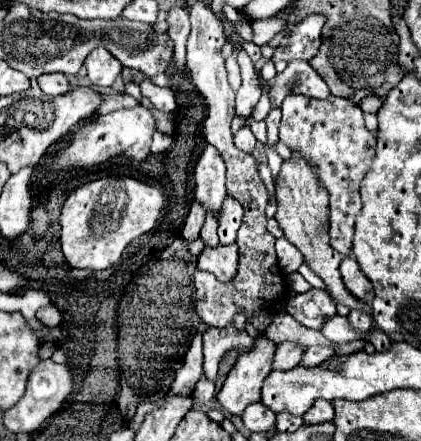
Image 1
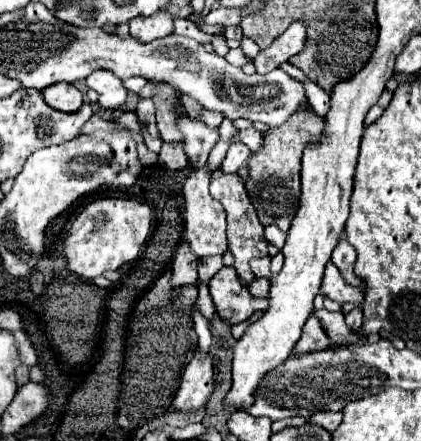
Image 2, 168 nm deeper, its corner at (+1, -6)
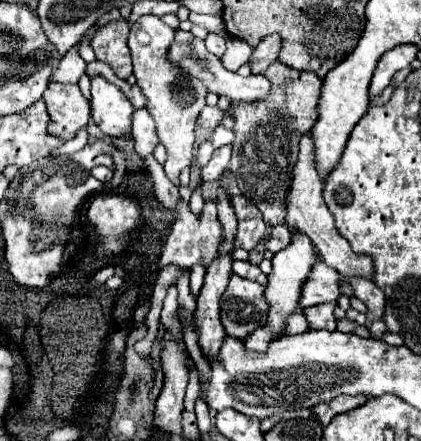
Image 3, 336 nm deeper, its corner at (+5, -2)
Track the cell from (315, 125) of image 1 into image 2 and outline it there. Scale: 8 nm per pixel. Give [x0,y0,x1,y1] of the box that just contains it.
[331,236,363,286]

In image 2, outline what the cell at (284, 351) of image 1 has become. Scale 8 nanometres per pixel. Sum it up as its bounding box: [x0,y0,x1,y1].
[293,316,329,354]

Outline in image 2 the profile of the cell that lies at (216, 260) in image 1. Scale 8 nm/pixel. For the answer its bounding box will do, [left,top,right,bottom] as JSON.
[209,266,267,324]

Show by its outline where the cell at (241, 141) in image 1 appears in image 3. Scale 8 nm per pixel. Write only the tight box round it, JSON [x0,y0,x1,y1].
[201,146,231,182]

